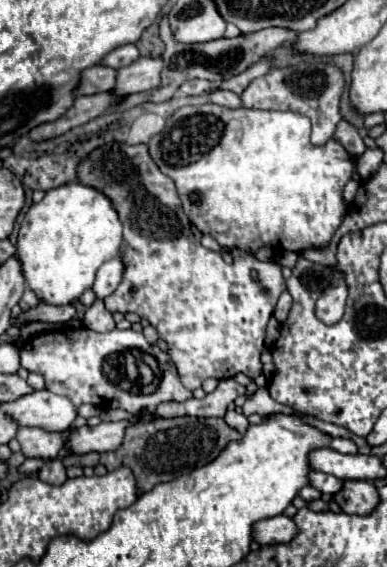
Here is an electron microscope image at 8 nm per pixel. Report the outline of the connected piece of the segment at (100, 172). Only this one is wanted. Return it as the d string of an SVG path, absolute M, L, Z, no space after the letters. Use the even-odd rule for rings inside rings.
M105 144L93 150L79 164L79 182L99 188L107 194L119 212L123 224L123 246L121 258L125 260L123 280L117 290L105 298L109 312L135 312L139 318L149 320L159 332L159 338L167 340L169 356L177 366L179 378L185 388L195 390L205 378L231 378L239 372L255 378L261 374L261 352L265 340L265 328L273 316L279 294L285 290L285 278L281 274L281 264L257 260L251 252L241 248L231 248L229 266L219 252L201 246L199 240L189 232L189 220L181 208L175 184L165 176L157 164L151 160L147 146L127 146L127 144ZM257 272L257 278L251 276Z

